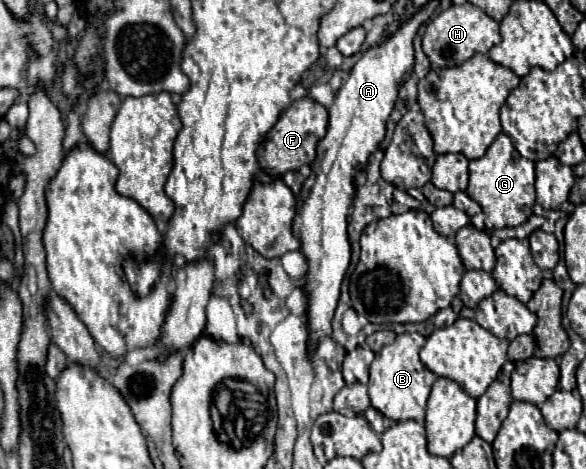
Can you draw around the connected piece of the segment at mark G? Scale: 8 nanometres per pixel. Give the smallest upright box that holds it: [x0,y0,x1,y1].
[466,134,536,230]

